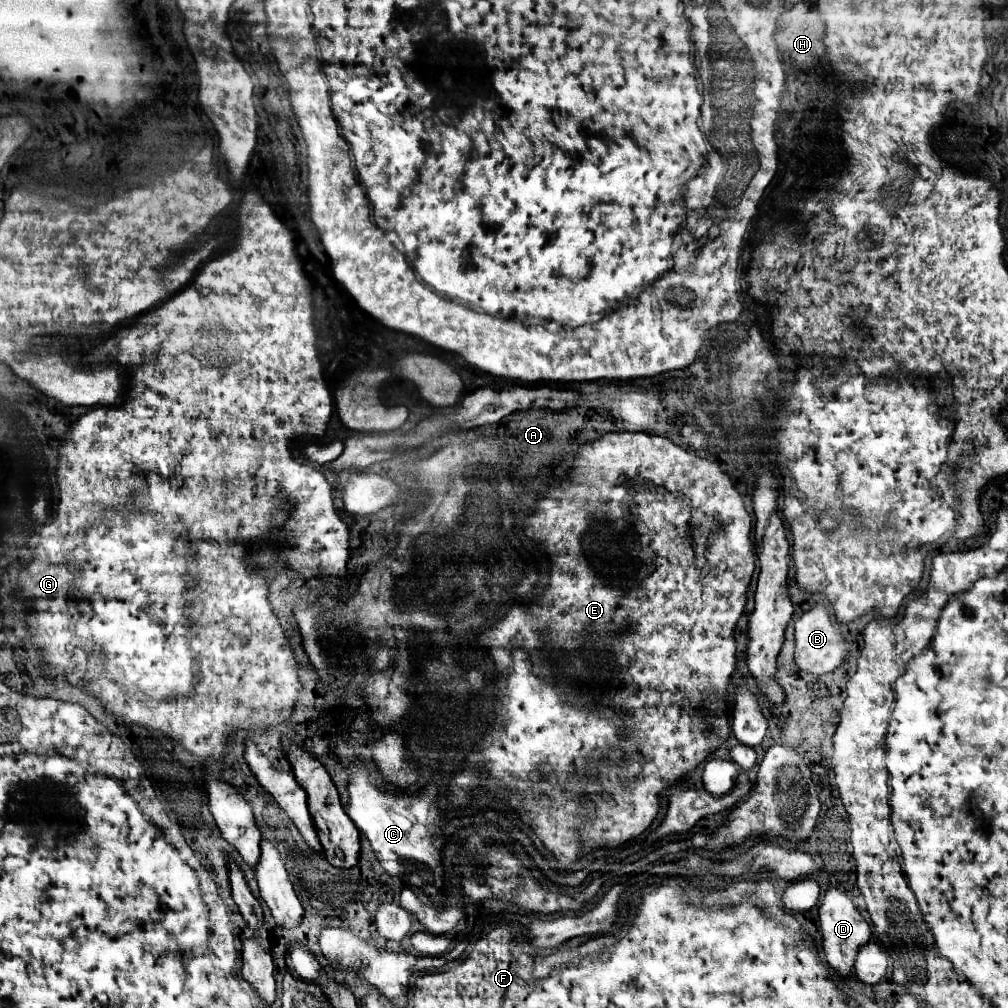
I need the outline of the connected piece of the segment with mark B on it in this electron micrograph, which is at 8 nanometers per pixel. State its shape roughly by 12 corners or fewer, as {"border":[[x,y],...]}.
{"border":[[825,606],[795,620],[795,664],[817,676],[849,652]]}

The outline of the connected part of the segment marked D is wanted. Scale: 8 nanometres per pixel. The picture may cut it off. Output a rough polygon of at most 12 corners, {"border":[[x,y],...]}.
{"border":[[829,888],[819,922],[829,966],[853,974],[871,928],[841,890]]}

